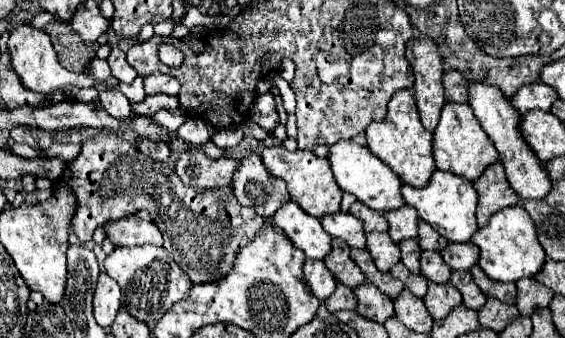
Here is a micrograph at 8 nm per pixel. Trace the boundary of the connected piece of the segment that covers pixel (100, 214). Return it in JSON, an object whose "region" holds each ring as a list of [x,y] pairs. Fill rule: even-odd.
{"region":[[[98,134],[82,140],[80,146],[78,158],[62,174],[62,184],[70,186],[78,198],[72,226],[80,242],[90,242],[94,234],[94,242],[102,244],[106,236],[98,226],[148,210],[164,236],[164,248],[188,274],[192,284],[206,284],[222,280],[234,268],[238,250],[256,238],[264,224],[262,216],[258,220],[256,210],[236,202],[230,186],[220,190],[188,188],[176,178],[174,170],[142,156],[134,144],[118,134]]]}

